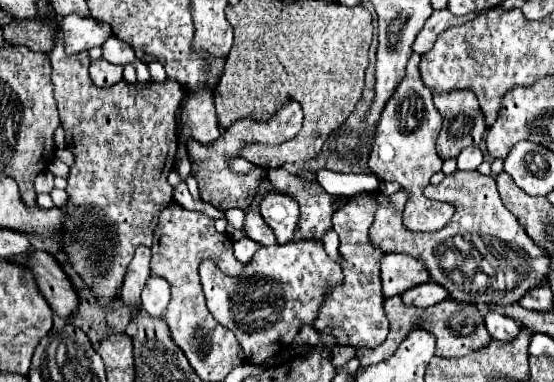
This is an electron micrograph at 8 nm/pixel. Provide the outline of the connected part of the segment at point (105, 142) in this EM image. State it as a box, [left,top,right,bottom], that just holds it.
[49,33,185,307]

